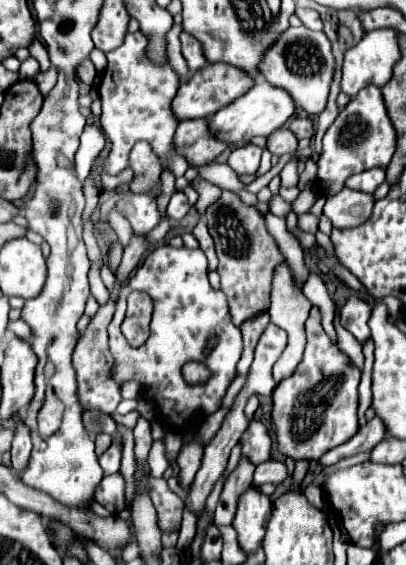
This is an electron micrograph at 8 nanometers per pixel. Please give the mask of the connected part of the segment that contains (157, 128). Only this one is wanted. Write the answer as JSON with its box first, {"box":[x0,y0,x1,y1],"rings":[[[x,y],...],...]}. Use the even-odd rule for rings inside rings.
{"box":[99,33,189,177],"rings":[[[127,33],[123,45],[107,53],[109,65],[99,83],[99,97],[103,103],[101,129],[111,143],[111,155],[107,157],[105,171],[109,171],[111,175],[121,173],[127,167],[131,147],[137,141],[147,141],[159,155],[163,167],[169,165],[175,177],[183,177],[189,169],[189,163],[181,155],[171,151],[171,141],[177,127],[171,101],[179,89],[179,81],[171,67],[155,67],[145,57],[145,45],[147,39],[143,37],[143,33]]]}

